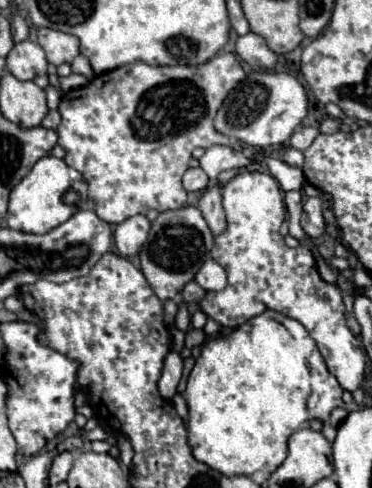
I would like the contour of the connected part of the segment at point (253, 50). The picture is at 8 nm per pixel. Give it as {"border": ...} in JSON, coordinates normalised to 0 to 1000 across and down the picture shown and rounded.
{"border":[[[685,68],[637,80],[637,113],[680,141],[734,141],[745,129],[745,113],[718,96],[712,80]]]}

